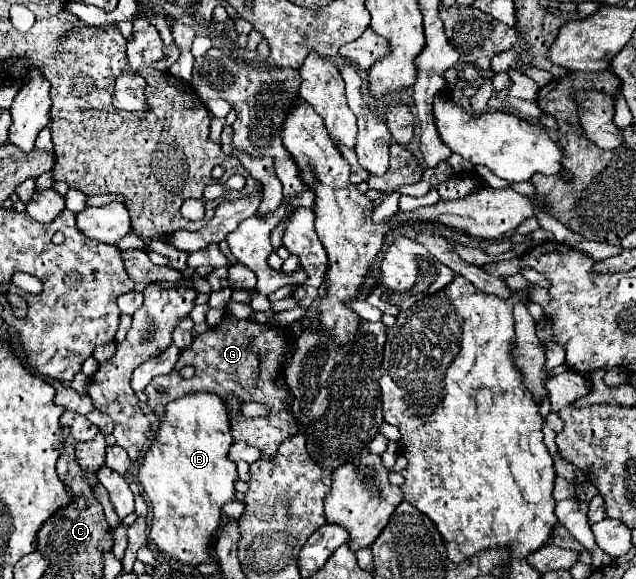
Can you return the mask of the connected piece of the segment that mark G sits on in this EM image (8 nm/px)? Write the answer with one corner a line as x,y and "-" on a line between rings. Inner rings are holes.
223,313
223,319
217,327
211,327
209,331
201,333
193,339
191,347
181,351
181,357
175,365
175,369
169,375
159,375
151,379
151,383
145,387
147,405
157,415
165,415
165,405
173,401
175,397
183,397
187,393
195,391
209,391
221,397
221,401
227,405
227,397
235,395
239,401
239,409
247,403
261,403
269,409
269,415
265,417
247,417
239,411
239,415
229,415
231,419
231,435
233,441
249,443
257,449
261,449
261,459
275,459
279,445
301,431
299,423
289,411
287,397
291,391
287,387
281,387
277,381
283,379
283,369
291,361
291,355
295,351
293,339
287,335
285,327
277,327
271,323
257,323
253,319
237,319
231,313
-
183,365
193,365
197,369
195,377
185,381
179,375
179,369

